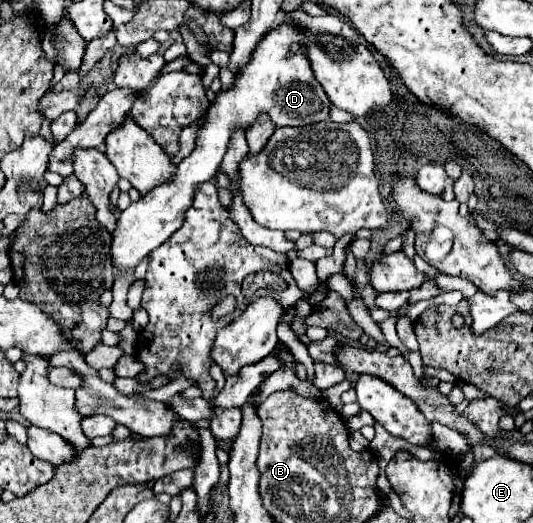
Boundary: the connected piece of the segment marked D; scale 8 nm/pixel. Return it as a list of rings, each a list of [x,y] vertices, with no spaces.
[[[288,22],[280,24],[266,38],[262,38],[254,50],[252,62],[246,64],[242,74],[234,78],[232,88],[218,92],[216,100],[210,104],[206,122],[196,138],[196,146],[192,154],[178,164],[176,176],[168,184],[150,190],[150,194],[142,196],[138,202],[132,202],[126,210],[120,212],[110,246],[112,266],[120,276],[128,270],[134,270],[146,256],[150,256],[152,250],[164,244],[174,234],[174,230],[178,230],[178,226],[182,226],[182,218],[194,196],[194,186],[214,178],[214,170],[220,168],[222,154],[226,154],[230,134],[236,126],[248,128],[260,112],[268,112],[276,126],[306,126],[322,122],[330,116],[330,100],[322,86],[318,86],[310,70],[310,62],[306,62],[304,50],[286,58],[288,48],[302,38],[304,34]]]

